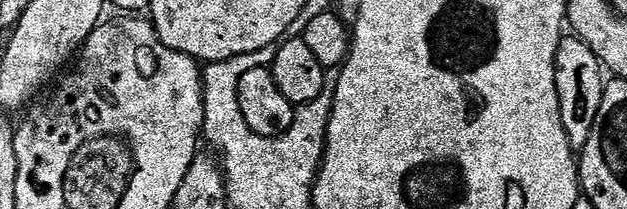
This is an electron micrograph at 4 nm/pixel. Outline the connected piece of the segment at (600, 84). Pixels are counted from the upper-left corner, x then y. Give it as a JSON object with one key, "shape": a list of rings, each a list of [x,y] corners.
{"shape":[[[574,35],[559,45],[559,50],[553,53],[553,68],[555,70],[555,96],[561,107],[561,123],[565,127],[565,135],[571,148],[581,151],[589,143],[589,135],[593,135],[593,123],[597,123],[597,111],[601,111],[601,99],[605,84],[603,64],[593,55],[593,51],[584,41]]]}

